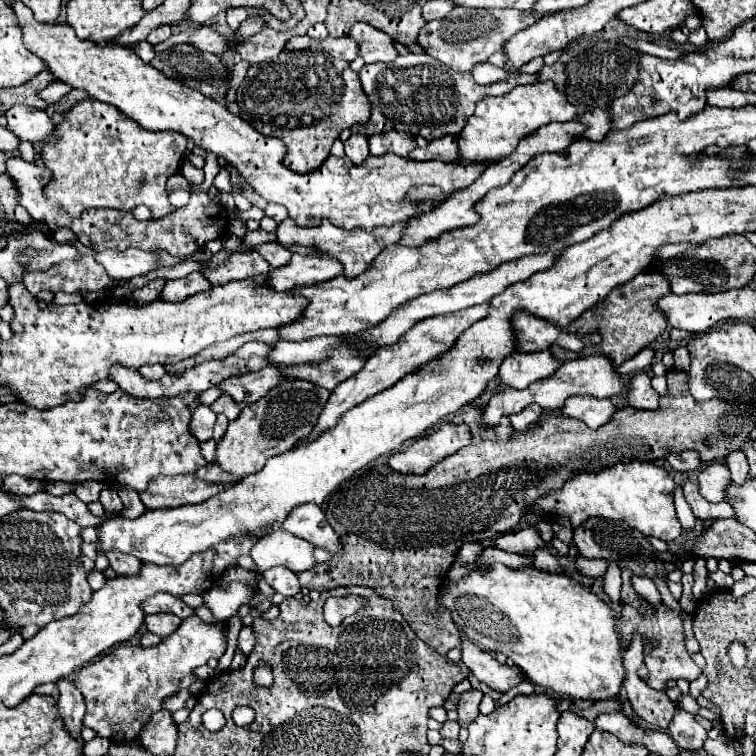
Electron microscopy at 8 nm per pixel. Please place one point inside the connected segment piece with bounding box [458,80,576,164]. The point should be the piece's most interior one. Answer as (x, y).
(493, 131)

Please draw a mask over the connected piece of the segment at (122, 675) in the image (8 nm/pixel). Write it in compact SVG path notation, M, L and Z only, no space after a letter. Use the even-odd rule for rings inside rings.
M198 616L182 620L178 630L162 638L158 646L142 648L128 644L112 650L100 660L84 666L74 678L74 684L86 702L84 726L116 744L126 742L144 750L142 744L138 744L142 724L146 724L154 712L162 710L166 698L178 692L178 684L184 676L192 674L194 668L206 664L210 658L220 658L224 650L226 640L222 622L210 626Z

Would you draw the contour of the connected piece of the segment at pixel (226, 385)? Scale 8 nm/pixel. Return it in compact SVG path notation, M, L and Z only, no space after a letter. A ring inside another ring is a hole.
M268 366L258 372L248 372L246 376L232 376L232 380L224 380L220 388L222 392L230 394L236 402L252 404L282 382L290 382L290 376L282 376L280 368Z

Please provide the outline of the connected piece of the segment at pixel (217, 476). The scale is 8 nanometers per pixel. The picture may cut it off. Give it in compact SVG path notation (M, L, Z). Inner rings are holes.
M206 464L206 466L202 466L198 472L196 472L196 476L198 478L204 478L204 480L208 480L208 482L230 482L230 484L236 484L240 478L234 478L232 474L226 474L226 472L222 472L218 466L214 466L214 464Z

